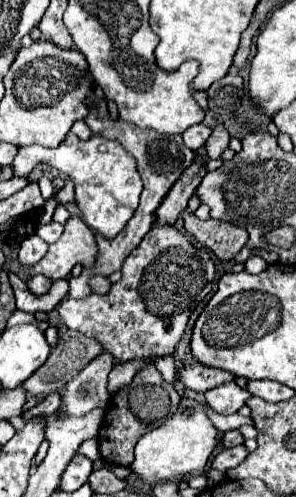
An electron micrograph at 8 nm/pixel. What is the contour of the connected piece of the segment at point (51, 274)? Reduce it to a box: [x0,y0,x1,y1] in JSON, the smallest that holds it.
[29,214,97,280]

